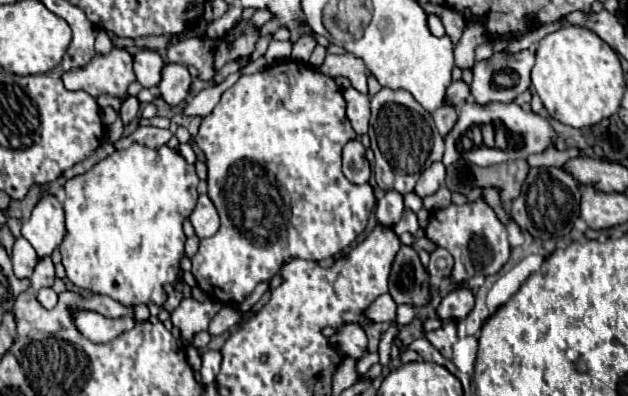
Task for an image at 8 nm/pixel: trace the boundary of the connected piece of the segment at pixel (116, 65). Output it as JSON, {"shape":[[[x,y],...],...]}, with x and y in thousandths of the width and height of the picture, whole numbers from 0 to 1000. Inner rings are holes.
{"shape":[[[182,121],[172,141],[153,136],[137,177],[111,177],[111,187],[99,187],[99,207],[105,227],[131,227],[146,247],[162,237],[194,242],[213,207],[210,162],[213,146],[207,131]]]}

